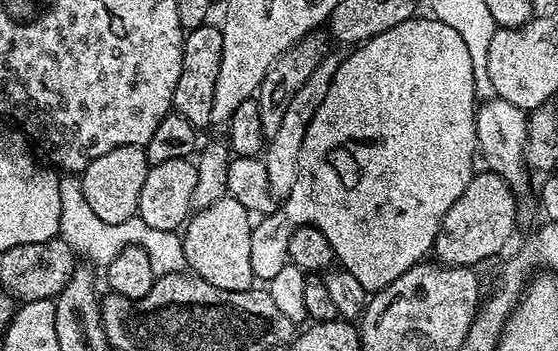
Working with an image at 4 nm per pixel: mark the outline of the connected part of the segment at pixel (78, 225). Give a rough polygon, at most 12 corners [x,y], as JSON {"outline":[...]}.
{"outline":[[59,177],[62,241],[104,268],[139,246],[155,275],[187,265],[181,233],[137,216],[104,224],[81,177]]}

